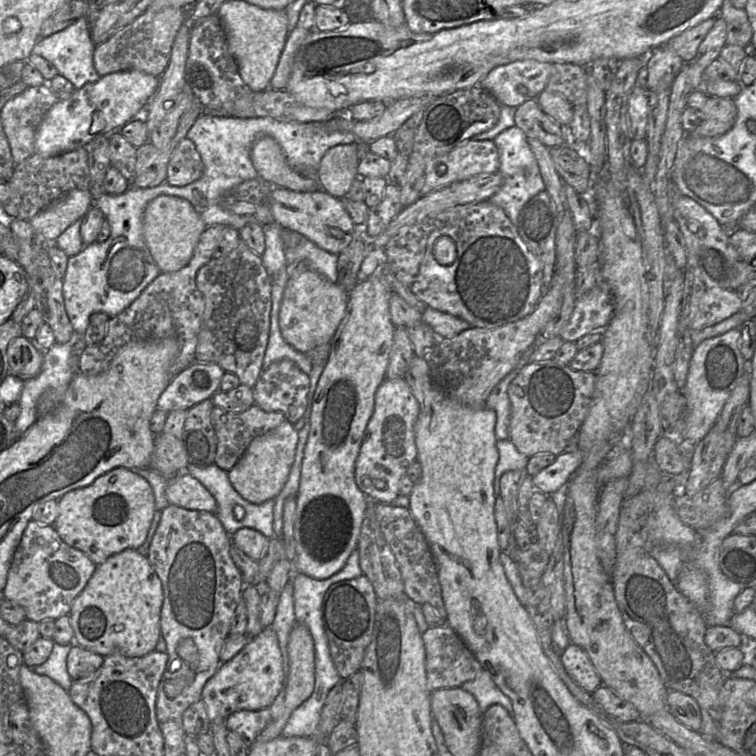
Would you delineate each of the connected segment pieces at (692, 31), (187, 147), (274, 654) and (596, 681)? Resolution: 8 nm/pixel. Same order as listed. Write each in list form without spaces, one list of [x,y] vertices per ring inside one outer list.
[[[712,17],[694,27],[688,28],[671,38],[664,46],[672,48],[685,63],[693,61],[700,44],[713,27],[715,20],[716,17]]]
[[[184,138],[175,148],[167,166],[166,183],[183,187],[198,180],[203,173],[203,162],[195,144]]]
[[[269,626],[260,634],[249,638],[246,646],[228,662],[222,663],[205,684],[201,698],[211,722],[225,722],[226,718],[240,710],[269,708],[284,684],[282,653],[275,631]]]
[[[570,643],[562,651],[561,661],[572,680],[585,691],[593,693],[602,684],[588,654],[578,645]]]

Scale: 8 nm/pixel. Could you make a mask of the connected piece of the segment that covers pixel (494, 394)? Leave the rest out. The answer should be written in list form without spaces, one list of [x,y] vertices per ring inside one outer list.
[[[537,345],[529,347],[521,356],[516,368],[507,374],[491,391],[485,406],[496,413],[495,436],[497,440],[510,438],[509,424],[511,415],[511,403],[508,395],[508,387],[518,375],[520,369],[529,363],[530,356]]]

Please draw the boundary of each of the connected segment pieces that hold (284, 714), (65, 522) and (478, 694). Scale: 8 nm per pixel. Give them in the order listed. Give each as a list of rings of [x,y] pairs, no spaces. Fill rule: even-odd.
[[[295,623],[289,634],[287,651],[289,674],[285,688],[283,710],[277,719],[272,719],[265,729],[258,734],[255,742],[267,742],[279,737],[293,710],[307,700],[313,692],[315,685],[315,648],[312,635],[305,625]]]
[[[114,468],[91,485],[64,494],[58,500],[58,516],[53,526],[66,544],[84,552],[100,565],[127,548],[139,549],[147,537],[155,510],[155,497],[148,481],[132,469]]]
[[[482,668],[473,680],[460,687],[476,699],[482,716],[493,704],[503,706],[512,716],[512,701],[498,688],[488,670]]]

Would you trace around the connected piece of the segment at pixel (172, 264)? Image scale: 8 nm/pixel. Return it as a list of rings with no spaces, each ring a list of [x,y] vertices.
[[[158,196],[147,204],[144,211],[144,240],[162,273],[176,272],[189,263],[198,240],[206,228],[193,205],[183,198]]]

